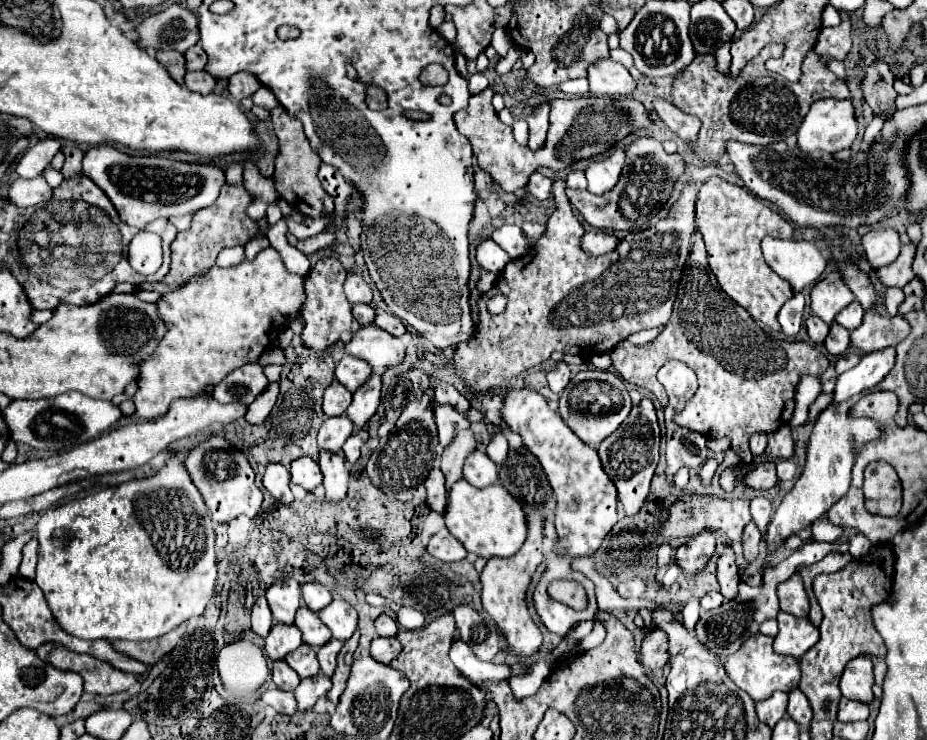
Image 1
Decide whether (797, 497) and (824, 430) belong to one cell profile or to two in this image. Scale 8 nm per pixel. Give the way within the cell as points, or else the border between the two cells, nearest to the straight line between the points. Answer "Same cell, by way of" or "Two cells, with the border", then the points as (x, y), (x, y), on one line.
Same cell, by way of (818, 474)

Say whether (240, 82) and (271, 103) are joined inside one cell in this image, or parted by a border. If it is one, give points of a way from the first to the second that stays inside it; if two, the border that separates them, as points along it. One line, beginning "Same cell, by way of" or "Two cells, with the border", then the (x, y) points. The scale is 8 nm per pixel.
Two cells, with the border (251, 97), (262, 86)

